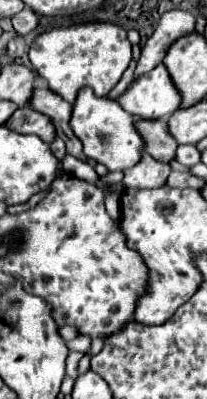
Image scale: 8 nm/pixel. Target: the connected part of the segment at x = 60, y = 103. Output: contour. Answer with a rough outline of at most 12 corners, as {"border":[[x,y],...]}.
{"border":[[36,87],[28,107],[48,115],[68,153],[86,161],[70,131],[72,105],[48,87]]}

